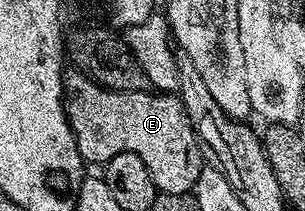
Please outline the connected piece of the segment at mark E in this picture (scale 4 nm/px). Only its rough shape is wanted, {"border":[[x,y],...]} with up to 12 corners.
{"border":[[64,77],[85,163],[142,157],[157,192],[195,188],[202,144],[172,93]]}

